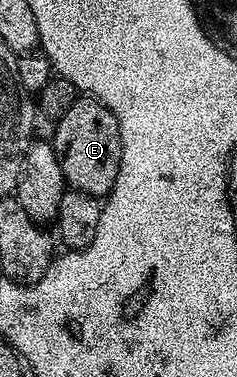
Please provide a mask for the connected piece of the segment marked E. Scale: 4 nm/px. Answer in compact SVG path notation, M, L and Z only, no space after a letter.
M88 95L78 96L67 115L55 122L54 129L57 130L51 136L51 144L61 161L66 186L79 193L104 198L113 189L121 162L121 132L112 109Z

